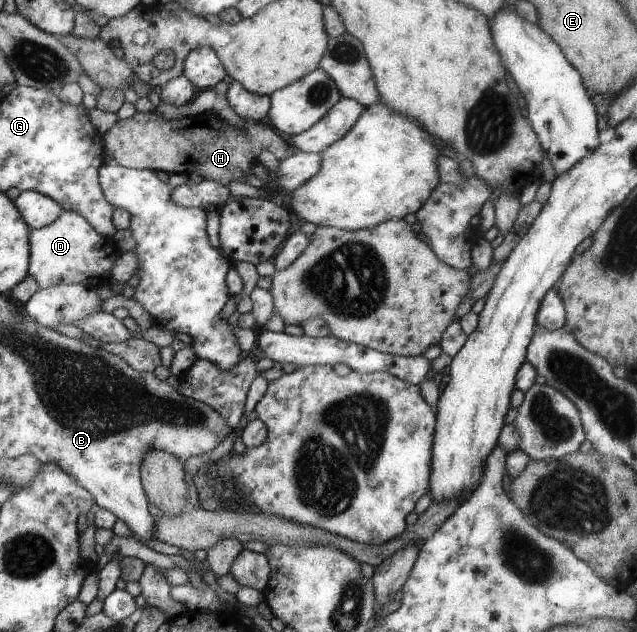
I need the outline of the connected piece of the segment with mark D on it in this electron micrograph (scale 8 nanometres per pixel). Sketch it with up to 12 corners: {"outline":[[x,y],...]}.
{"outline":[[77,212],[30,229],[30,276],[104,286],[118,258]]}

